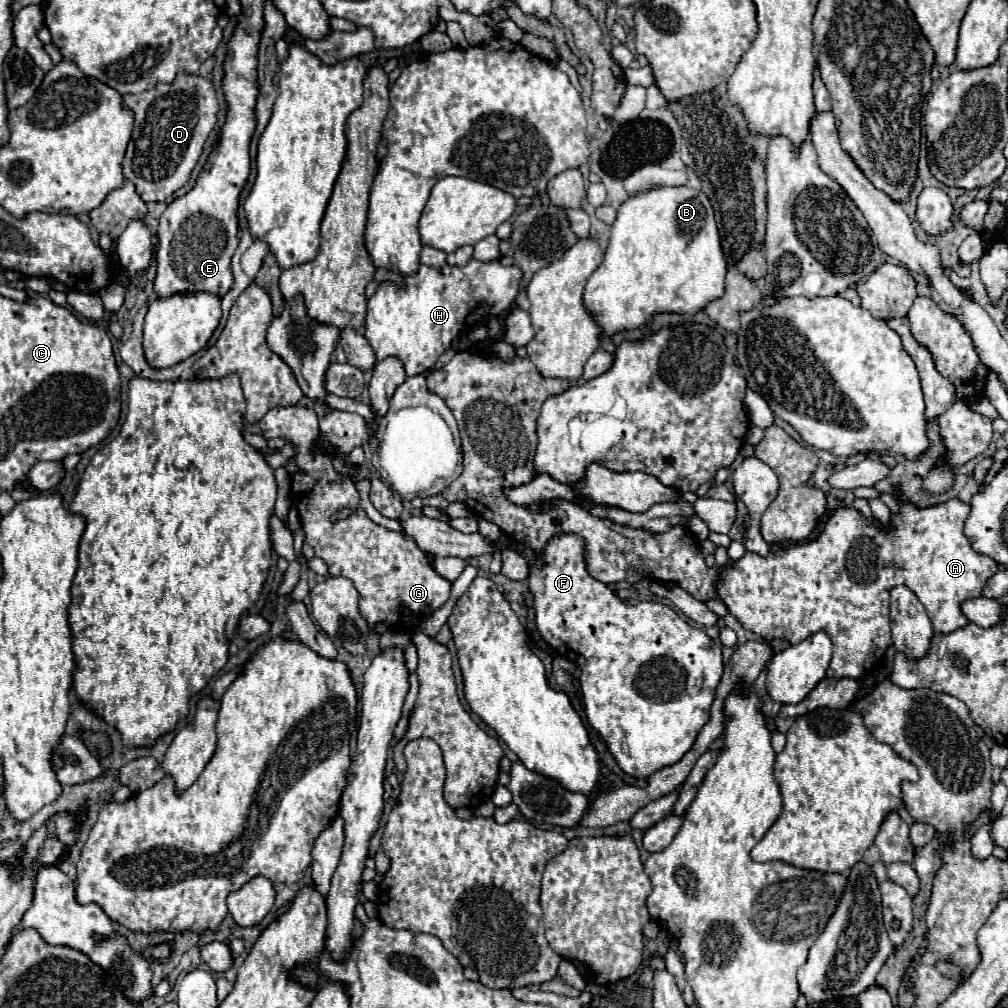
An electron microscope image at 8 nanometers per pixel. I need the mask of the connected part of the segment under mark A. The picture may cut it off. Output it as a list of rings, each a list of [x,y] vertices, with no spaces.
[[[959,498],[947,502],[919,508],[909,502],[897,502],[899,512],[891,514],[889,526],[879,520],[869,520],[857,508],[841,506],[837,508],[823,526],[823,532],[811,542],[789,544],[771,550],[767,558],[745,552],[741,560],[727,566],[717,582],[717,594],[727,604],[729,612],[751,632],[759,634],[767,642],[773,638],[787,640],[789,644],[799,644],[815,632],[829,634],[833,642],[833,658],[829,664],[829,678],[863,678],[867,672],[883,664],[885,652],[891,646],[889,632],[889,590],[893,586],[911,588],[921,604],[927,608],[927,616],[933,622],[935,632],[949,634],[969,624],[965,614],[961,614],[961,602],[979,598],[987,580],[999,570],[993,558],[977,554],[971,542],[963,534],[963,524],[969,516],[969,504]]]

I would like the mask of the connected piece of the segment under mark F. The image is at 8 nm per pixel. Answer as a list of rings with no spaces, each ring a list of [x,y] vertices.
[[[559,534],[555,536],[545,550],[539,554],[543,560],[543,566],[531,566],[529,572],[529,588],[533,592],[533,608],[535,608],[535,624],[539,634],[543,636],[543,640],[555,648],[561,656],[565,656],[567,660],[575,662],[581,668],[581,690],[583,690],[583,700],[585,700],[585,714],[589,724],[601,734],[601,738],[605,740],[605,744],[609,746],[611,754],[617,758],[617,764],[635,778],[649,778],[653,772],[671,766],[675,762],[679,762],[683,758],[683,754],[693,746],[699,730],[707,724],[709,720],[709,708],[715,696],[715,688],[723,676],[723,656],[721,656],[721,646],[717,646],[703,630],[693,628],[691,624],[687,624],[679,614],[675,614],[669,606],[663,606],[659,602],[641,602],[637,606],[627,606],[623,604],[603,582],[595,580],[589,576],[587,566],[585,566],[585,558],[583,558],[583,540],[575,534]]]

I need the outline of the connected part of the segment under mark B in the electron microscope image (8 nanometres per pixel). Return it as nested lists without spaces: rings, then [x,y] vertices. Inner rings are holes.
[[[663,186],[635,198],[631,196],[619,206],[603,262],[585,284],[583,304],[599,326],[601,338],[611,338],[617,332],[647,326],[655,314],[697,314],[711,300],[721,298],[725,274],[727,262],[705,192],[689,186]]]

